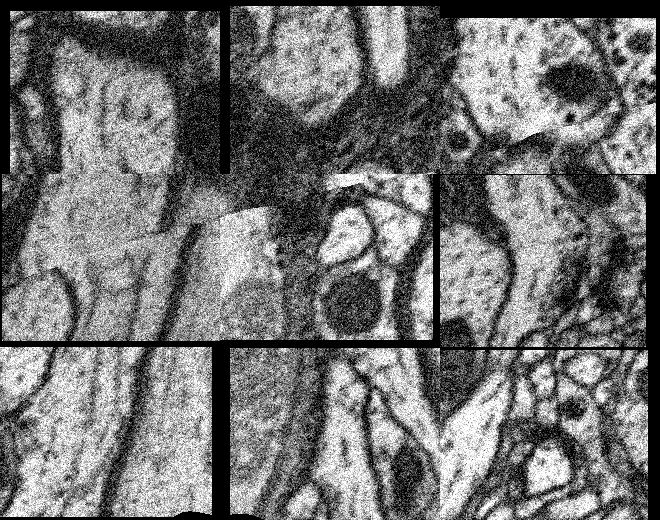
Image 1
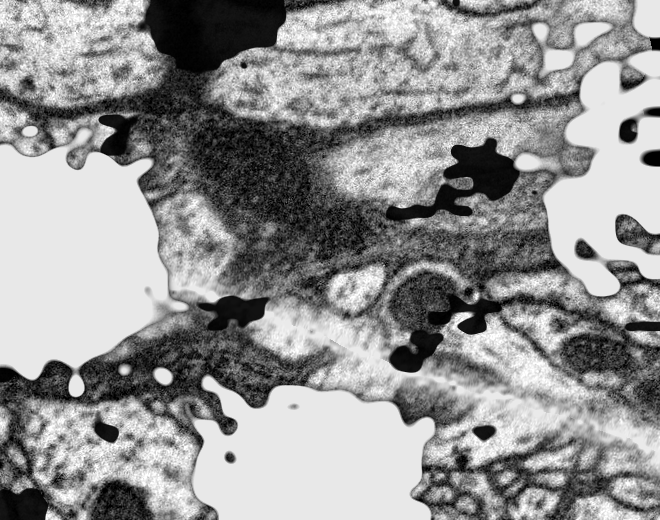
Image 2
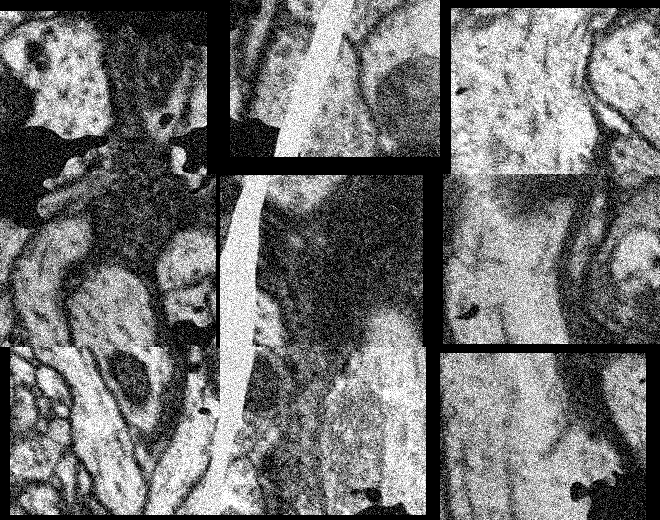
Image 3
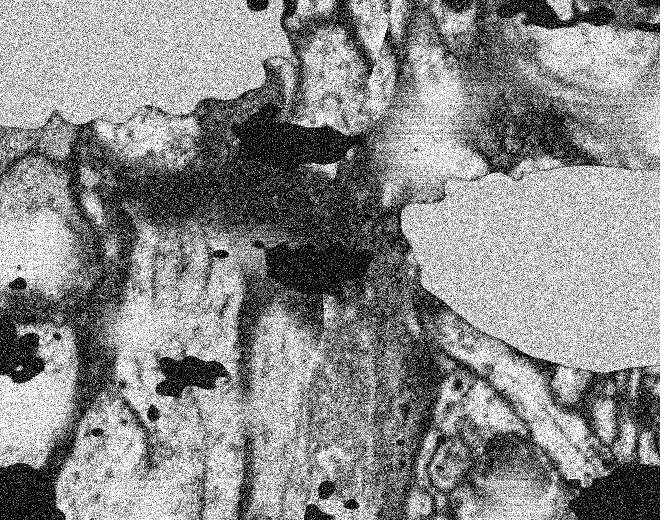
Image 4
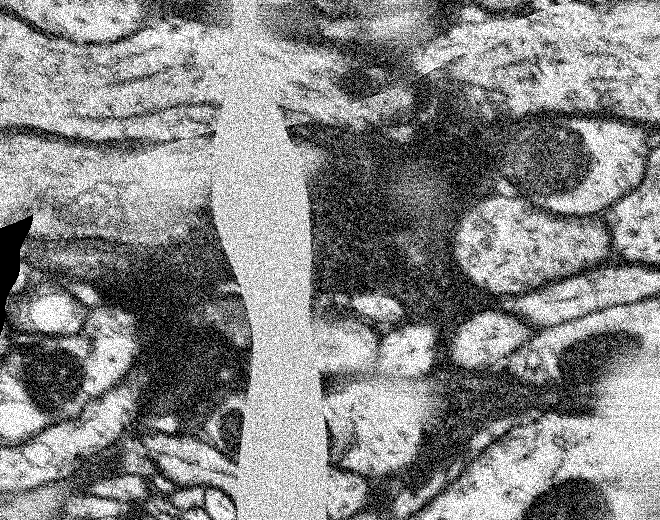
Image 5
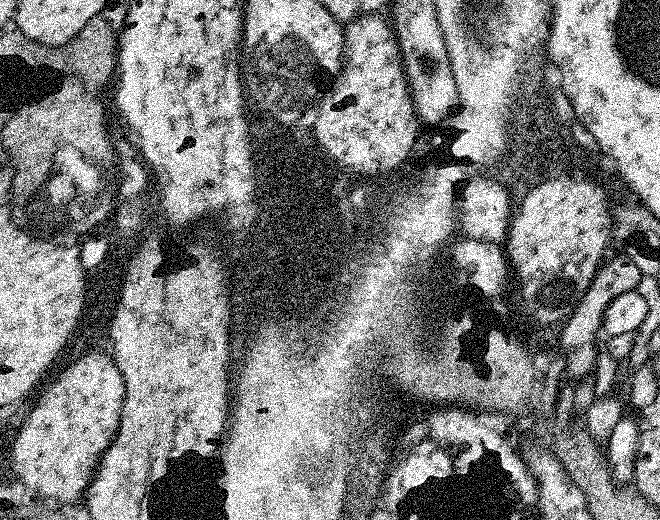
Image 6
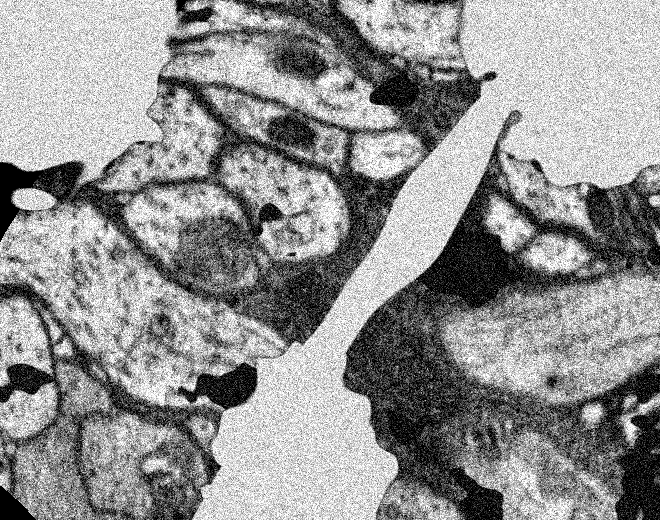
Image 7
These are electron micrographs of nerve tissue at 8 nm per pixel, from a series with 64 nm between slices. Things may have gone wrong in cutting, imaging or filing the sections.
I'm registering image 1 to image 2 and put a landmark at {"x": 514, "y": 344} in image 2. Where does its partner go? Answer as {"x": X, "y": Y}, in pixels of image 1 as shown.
{"x": 404, "y": 408}

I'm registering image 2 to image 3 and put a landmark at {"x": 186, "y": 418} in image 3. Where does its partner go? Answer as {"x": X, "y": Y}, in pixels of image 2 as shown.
{"x": 470, "y": 355}

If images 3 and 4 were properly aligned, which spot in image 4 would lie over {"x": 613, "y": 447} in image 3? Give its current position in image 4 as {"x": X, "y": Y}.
{"x": 79, "y": 414}

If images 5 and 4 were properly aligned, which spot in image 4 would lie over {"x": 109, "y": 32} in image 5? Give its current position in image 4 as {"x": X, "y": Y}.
{"x": 135, "y": 433}

